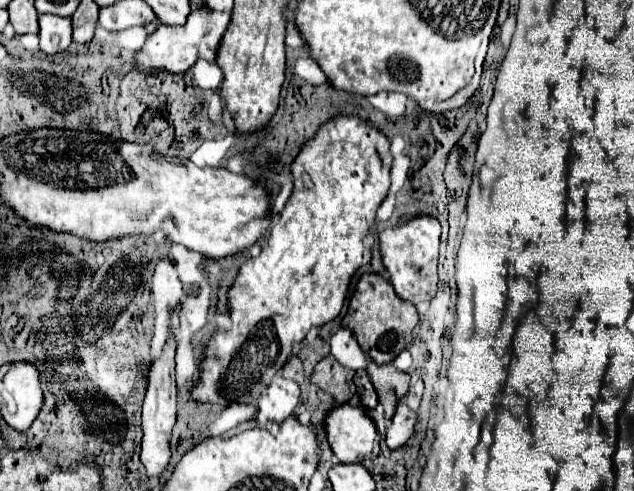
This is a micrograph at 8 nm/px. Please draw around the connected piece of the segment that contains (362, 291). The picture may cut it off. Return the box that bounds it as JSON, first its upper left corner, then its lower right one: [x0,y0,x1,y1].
[342,273,416,365]

